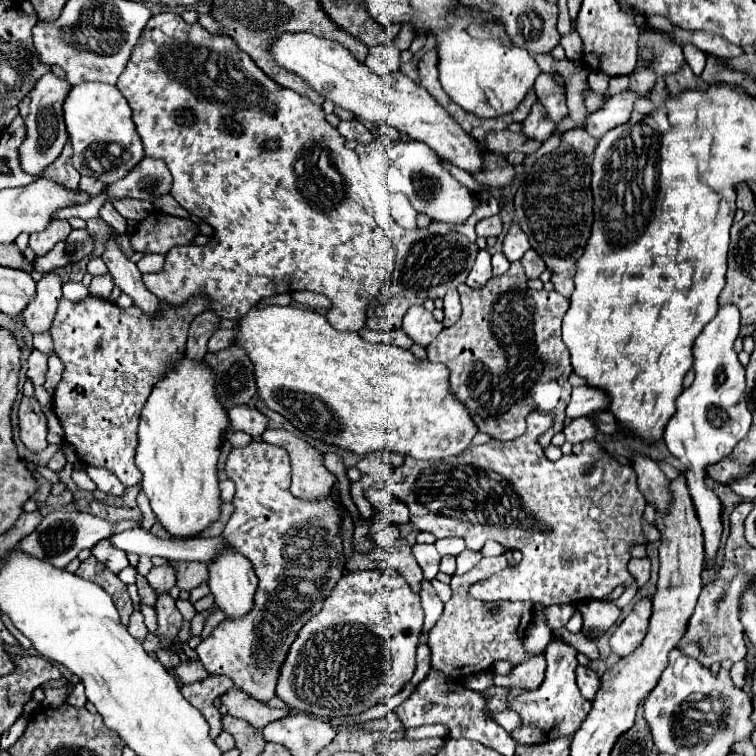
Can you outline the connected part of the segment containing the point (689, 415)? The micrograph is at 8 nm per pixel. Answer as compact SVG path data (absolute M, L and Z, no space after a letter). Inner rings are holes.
M721 305L717 315L703 327L693 345L695 381L677 399L677 415L665 429L665 445L669 453L685 465L687 489L703 529L707 567L715 565L723 533L723 503L705 485L707 467L729 457L735 445L743 439L743 435L747 435L751 427L751 413L745 401L745 369L733 351L733 343L739 335L739 319L741 313L737 305Z

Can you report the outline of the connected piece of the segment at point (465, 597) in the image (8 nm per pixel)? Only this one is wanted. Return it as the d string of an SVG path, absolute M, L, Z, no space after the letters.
M505 555L499 557L483 557L477 567L467 571L465 575L453 575L451 579L451 599L445 603L445 609L429 631L429 647L431 647L431 667L435 671L443 671L447 675L459 673L463 677L491 669L495 661L507 659L511 663L523 663L529 659L523 651L525 631L533 617L533 607L527 601L479 601L469 595L469 587L477 581L483 581L501 569L507 567Z

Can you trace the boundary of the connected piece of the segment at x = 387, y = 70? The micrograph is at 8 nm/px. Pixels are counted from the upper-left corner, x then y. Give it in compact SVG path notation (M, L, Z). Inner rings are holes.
M387 43L387 45L377 45L377 47L371 47L369 53L367 53L367 59L365 59L365 65L375 71L377 75L391 75L391 73L397 73L399 71L399 51Z

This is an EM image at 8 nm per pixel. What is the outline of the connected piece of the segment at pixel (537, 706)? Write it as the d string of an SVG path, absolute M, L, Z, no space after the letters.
M553 639L545 649L545 657L547 671L543 683L535 691L523 691L519 697L507 703L507 709L519 713L521 717L521 725L509 733L517 745L543 745L557 737L573 735L591 711L591 703L581 695L575 683L575 669L579 665L577 651L571 645Z

